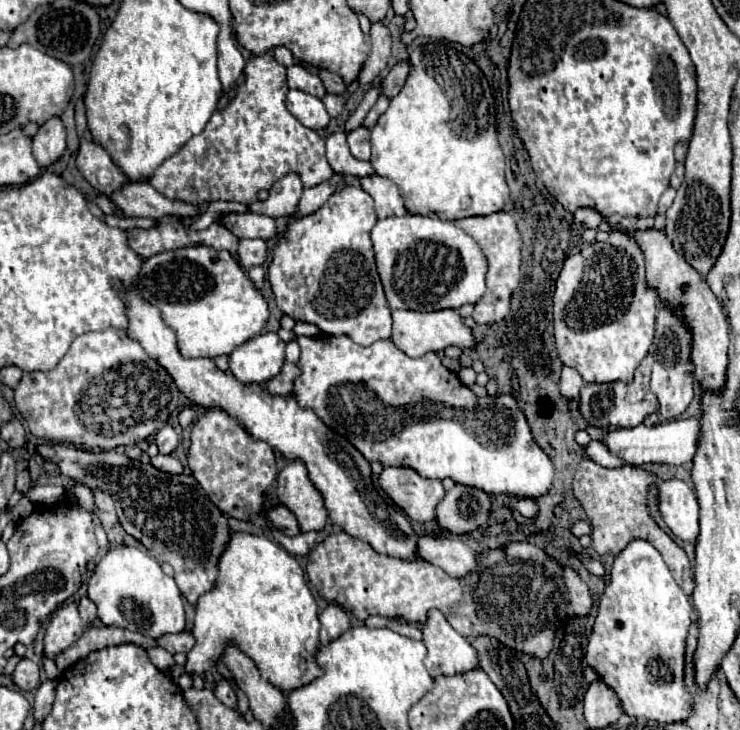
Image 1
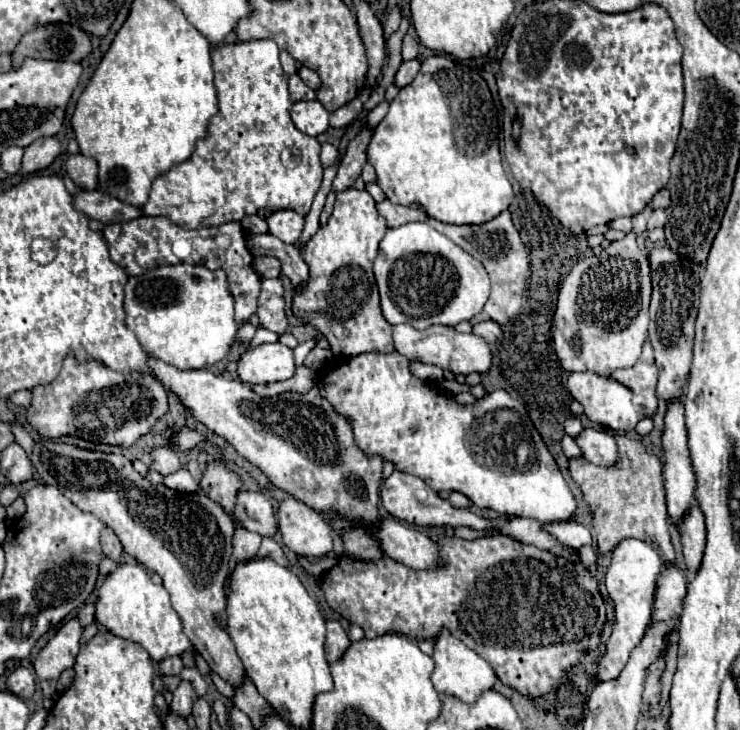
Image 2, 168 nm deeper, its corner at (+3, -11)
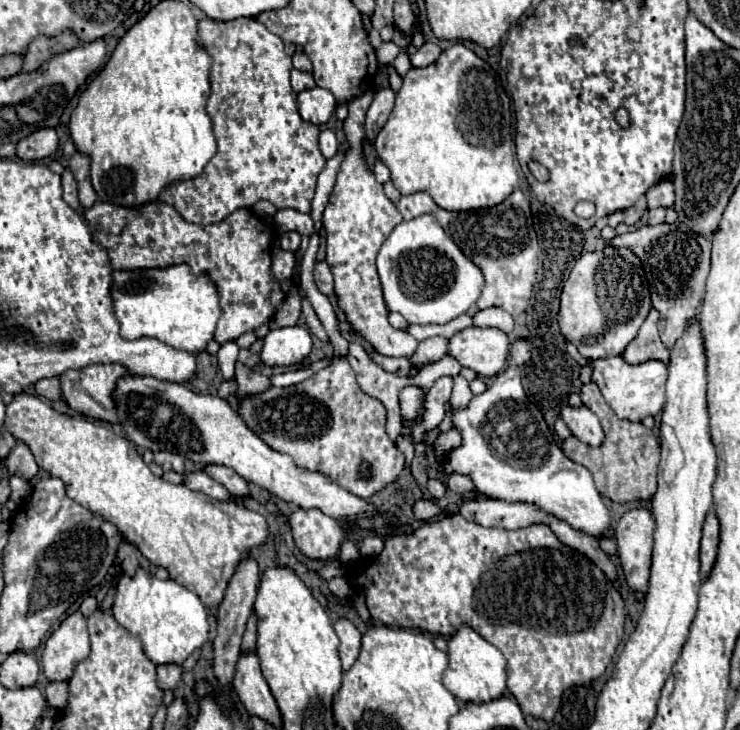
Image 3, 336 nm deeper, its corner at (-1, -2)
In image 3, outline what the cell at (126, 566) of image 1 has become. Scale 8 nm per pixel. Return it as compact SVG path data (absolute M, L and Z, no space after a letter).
M137 568L133 576L123 574L115 588L113 600L115 620L135 634L145 648L145 654L155 664L183 664L193 650L201 648L209 634L207 612L197 594L171 580L159 580L145 568Z

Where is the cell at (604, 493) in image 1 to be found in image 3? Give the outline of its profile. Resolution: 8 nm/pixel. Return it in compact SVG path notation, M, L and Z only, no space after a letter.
M589 382L581 386L581 398L587 408L591 408L605 430L605 442L599 448L587 446L577 438L567 438L563 442L563 452L577 464L585 466L593 478L601 496L613 502L645 502L655 496L657 490L657 464L659 464L659 442L655 434L641 422L629 422L615 416L615 412L603 400L599 388Z

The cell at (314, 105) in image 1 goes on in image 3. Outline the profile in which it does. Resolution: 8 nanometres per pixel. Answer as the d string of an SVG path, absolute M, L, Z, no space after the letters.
M311 88L311 90L303 90L297 94L299 100L299 114L303 120L311 122L311 124L325 124L333 110L337 108L337 102L333 98L333 94L325 88Z

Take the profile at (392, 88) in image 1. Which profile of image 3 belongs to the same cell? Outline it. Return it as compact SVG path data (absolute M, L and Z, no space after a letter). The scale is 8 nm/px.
M425 42L409 60L411 60L411 64L415 66L415 68L423 68L423 66L429 66L429 64L433 64L435 60L437 60L437 56L441 54L441 48L437 46L437 44L433 44L433 42Z

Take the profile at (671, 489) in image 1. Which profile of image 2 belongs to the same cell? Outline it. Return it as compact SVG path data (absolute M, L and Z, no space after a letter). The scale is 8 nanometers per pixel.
M697 505L691 507L687 517L683 519L679 527L679 535L681 535L681 545L683 545L683 559L687 565L687 577L693 579L693 575L701 567L701 559L705 551L705 537L707 537L705 519Z

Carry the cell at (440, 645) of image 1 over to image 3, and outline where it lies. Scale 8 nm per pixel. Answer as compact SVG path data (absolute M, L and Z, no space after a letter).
M459 626L459 630L447 640L447 656L449 666L443 674L443 686L459 702L489 702L491 698L497 698L507 690L503 654L469 626Z

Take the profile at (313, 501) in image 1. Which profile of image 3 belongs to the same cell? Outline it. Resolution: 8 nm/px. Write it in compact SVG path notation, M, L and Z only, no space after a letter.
M297 508L289 516L289 524L295 544L305 556L327 560L339 552L343 530L331 516L325 516L321 510Z

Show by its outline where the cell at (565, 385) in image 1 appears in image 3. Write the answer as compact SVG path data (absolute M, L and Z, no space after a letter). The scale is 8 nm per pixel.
M567 342L567 352L577 360L581 368L589 366L591 382L595 382L605 398L605 402L611 406L611 410L631 422L641 422L645 416L655 416L665 402L665 380L667 380L667 366L663 362L643 362L639 366L627 364L621 356L607 358L607 360L587 360L583 358L573 344Z

